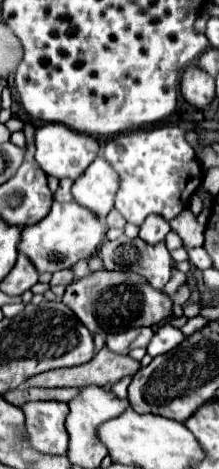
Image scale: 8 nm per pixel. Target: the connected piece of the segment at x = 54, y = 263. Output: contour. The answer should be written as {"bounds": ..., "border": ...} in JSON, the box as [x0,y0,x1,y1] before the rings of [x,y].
{"bounds":[18,200,106,274],"border":[[[54,200],[52,210],[48,212],[46,218],[42,218],[38,224],[22,228],[22,240],[20,240],[18,250],[24,252],[32,260],[32,264],[38,272],[52,274],[56,270],[70,268],[78,260],[90,258],[102,244],[104,236],[106,236],[106,228],[100,222],[100,218],[96,214],[92,214],[92,210],[84,208],[82,204],[78,204],[74,200],[68,204],[60,204]]]}

